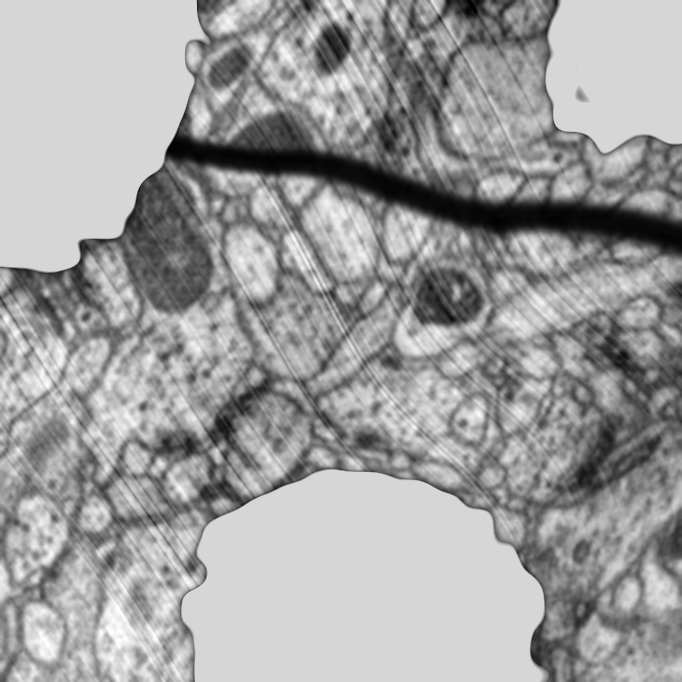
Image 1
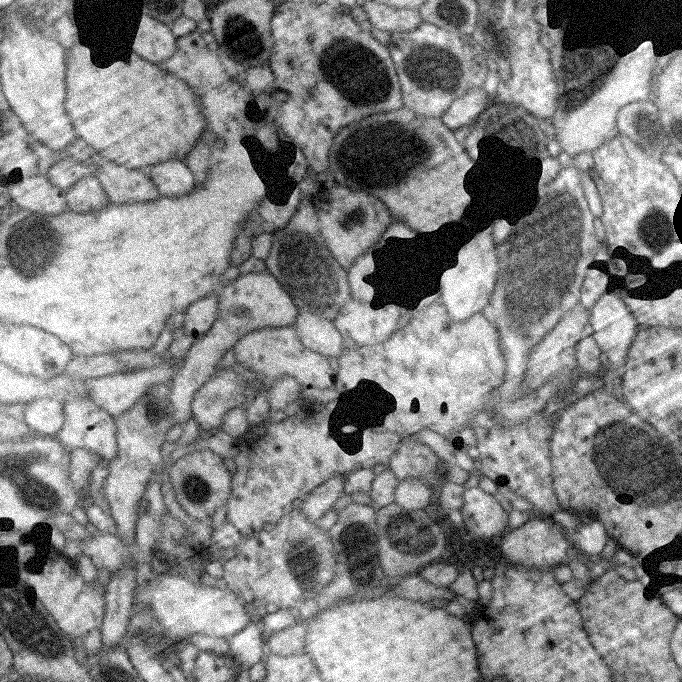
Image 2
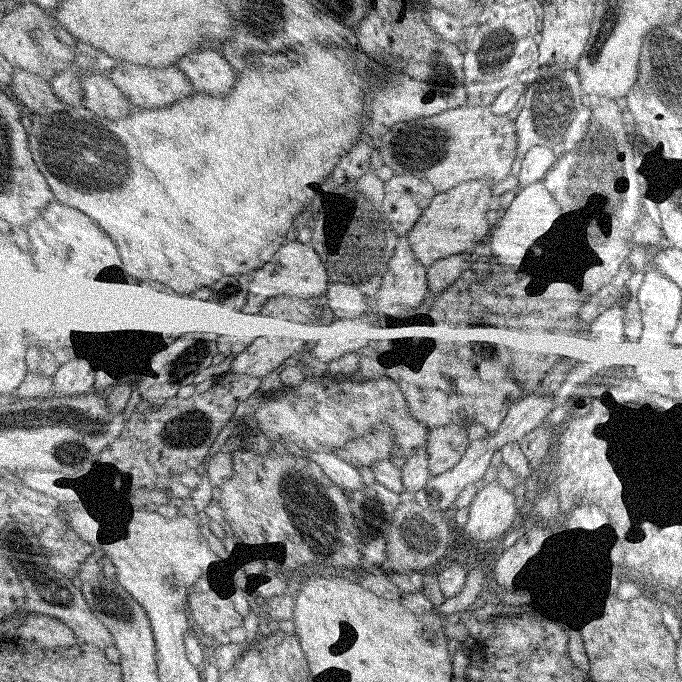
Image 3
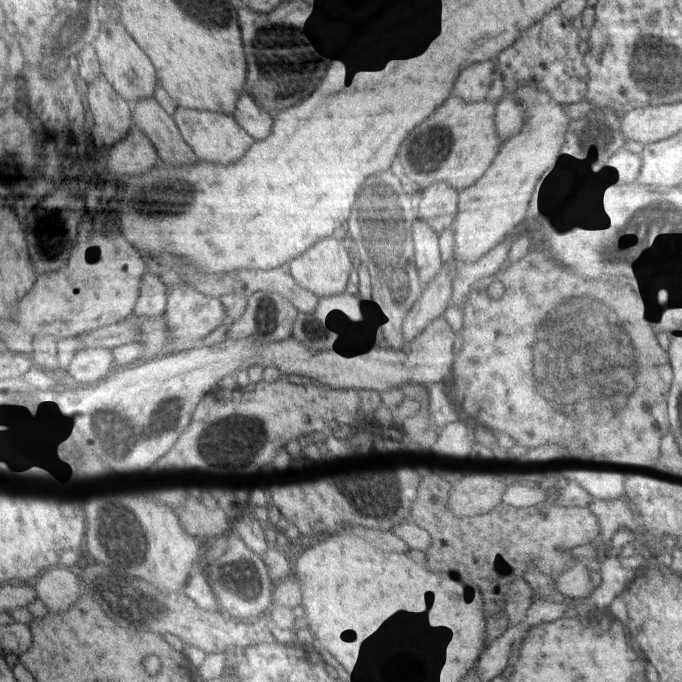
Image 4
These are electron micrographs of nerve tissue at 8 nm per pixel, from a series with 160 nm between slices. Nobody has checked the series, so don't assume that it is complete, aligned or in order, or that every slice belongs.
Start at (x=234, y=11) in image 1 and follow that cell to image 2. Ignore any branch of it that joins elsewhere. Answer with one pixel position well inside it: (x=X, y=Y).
(x=393, y=20)

